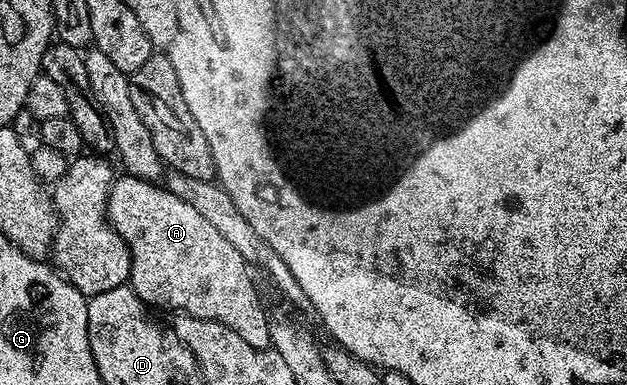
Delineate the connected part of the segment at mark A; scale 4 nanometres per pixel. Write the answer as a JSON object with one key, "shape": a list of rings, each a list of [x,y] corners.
{"shape":[[[123,173],[111,185],[106,215],[108,223],[123,238],[131,254],[129,285],[148,308],[160,307],[163,311],[171,311],[170,313],[217,321],[233,329],[233,333],[237,333],[241,341],[253,345],[253,349],[266,351],[271,347],[271,319],[259,300],[259,291],[255,288],[254,281],[251,280],[252,268],[245,257],[241,257],[229,241],[225,241],[224,234],[211,222],[205,221],[191,205],[181,201],[180,197],[175,197],[158,182]]]}

